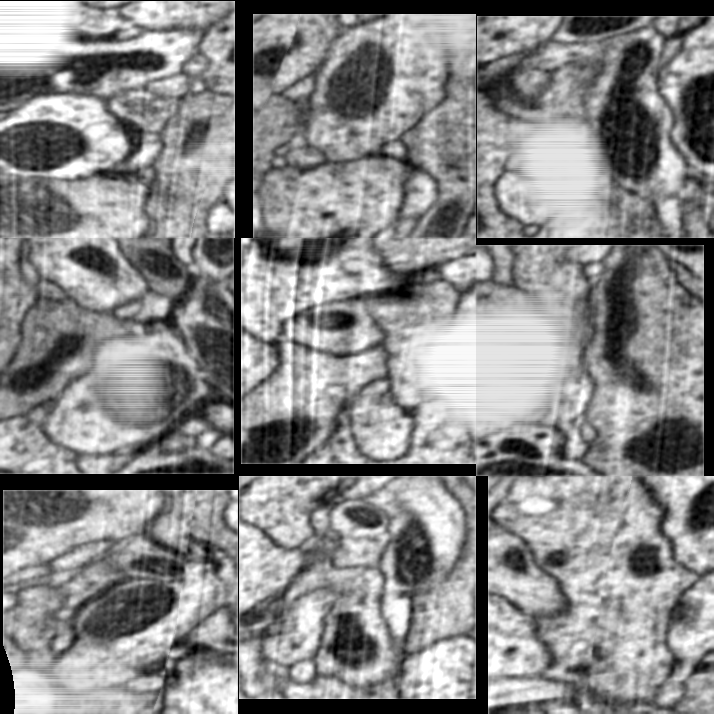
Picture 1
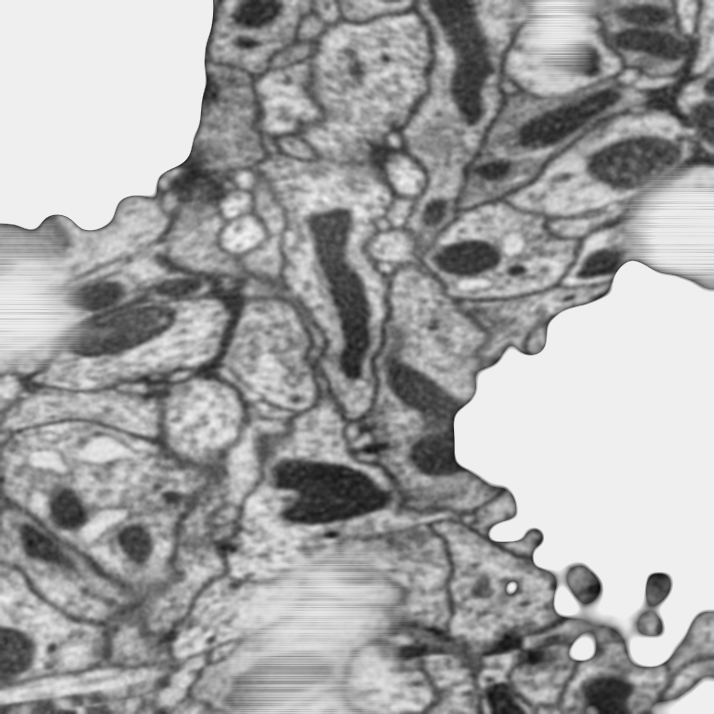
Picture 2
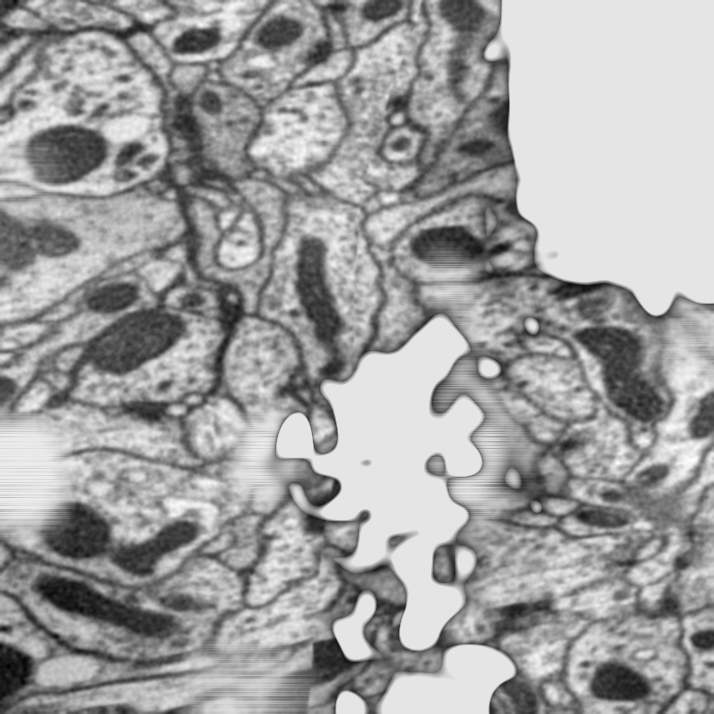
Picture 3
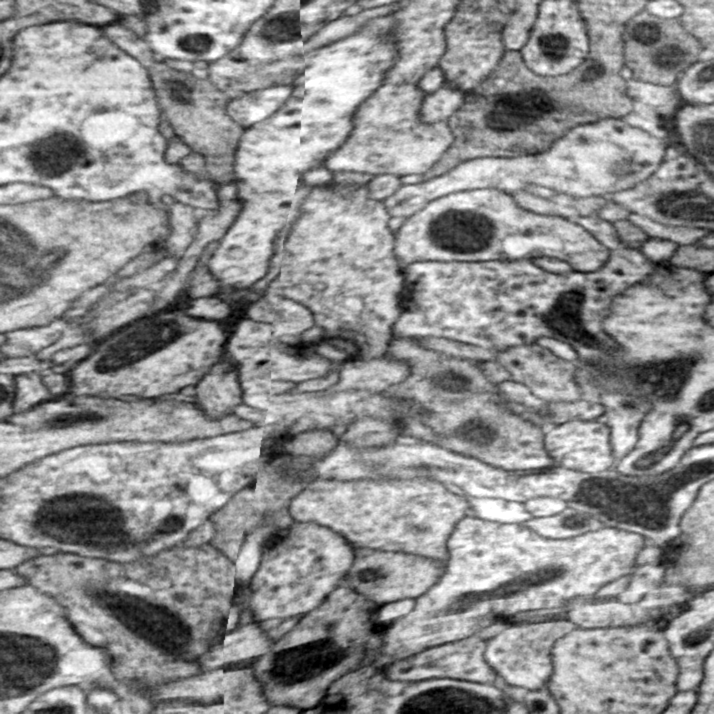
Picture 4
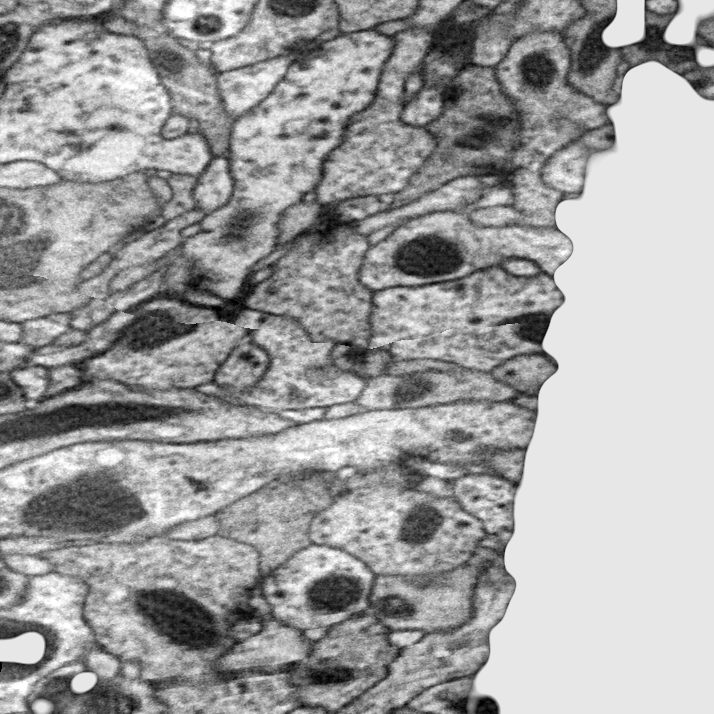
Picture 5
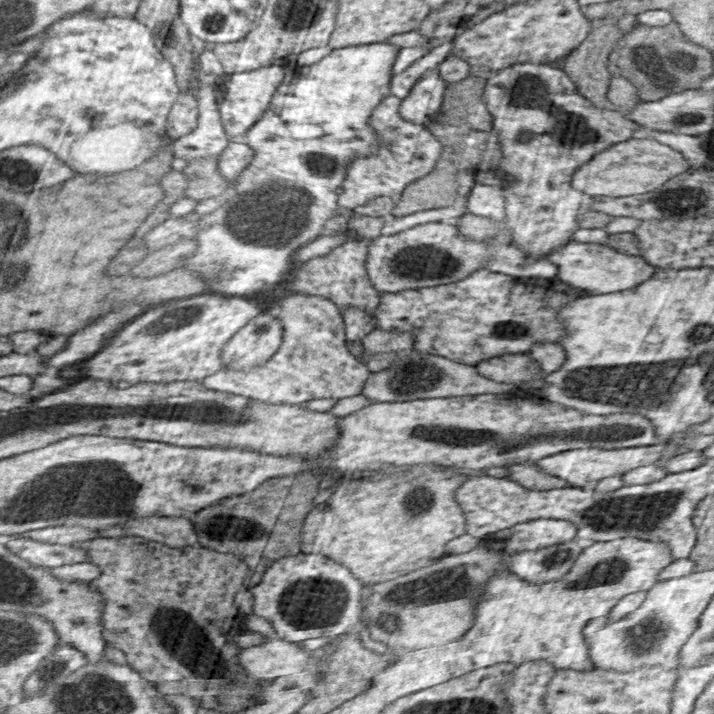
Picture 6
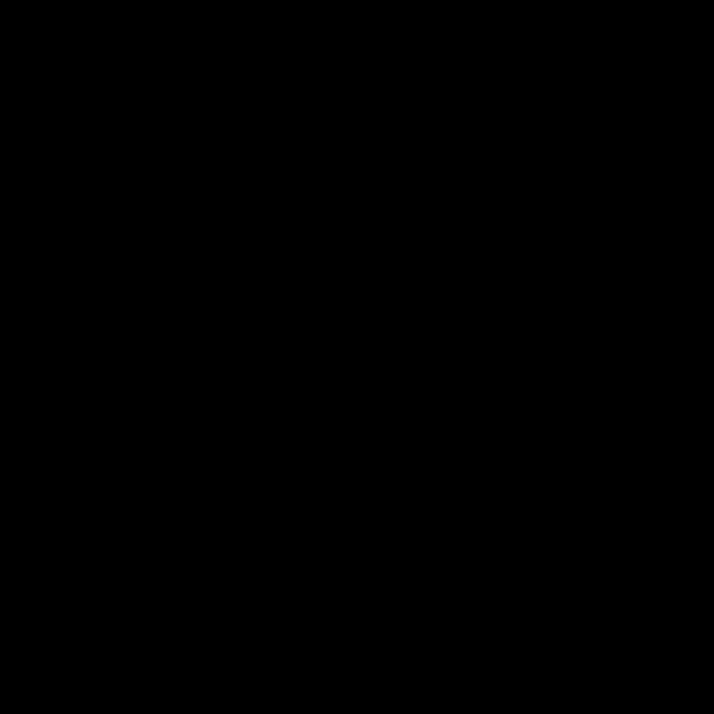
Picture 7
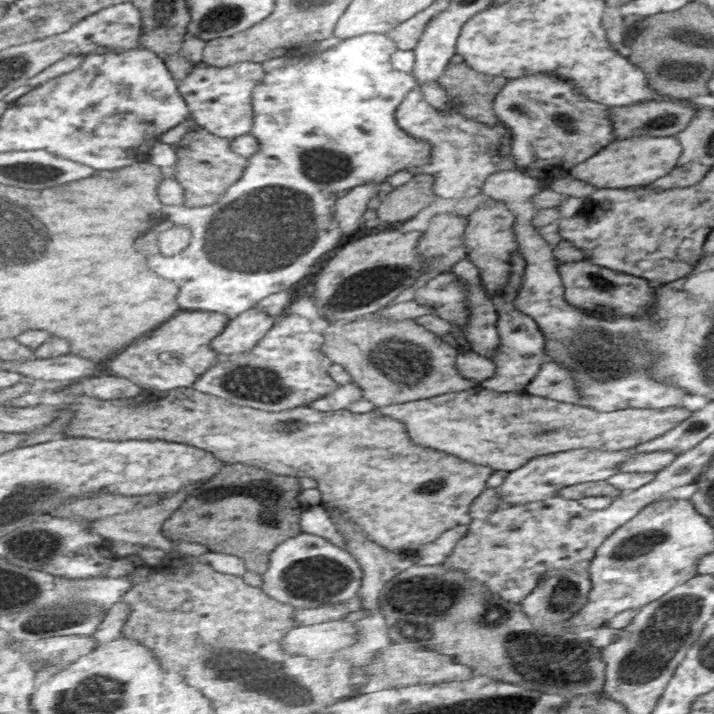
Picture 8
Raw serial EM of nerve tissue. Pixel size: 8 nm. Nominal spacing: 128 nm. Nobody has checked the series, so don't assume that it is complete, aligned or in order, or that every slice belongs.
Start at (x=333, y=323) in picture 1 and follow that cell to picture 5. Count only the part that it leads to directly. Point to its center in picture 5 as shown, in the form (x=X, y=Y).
(x=433, y=604)

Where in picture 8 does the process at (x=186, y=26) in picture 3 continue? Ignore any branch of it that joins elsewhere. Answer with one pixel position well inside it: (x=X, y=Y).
(x=223, y=3)

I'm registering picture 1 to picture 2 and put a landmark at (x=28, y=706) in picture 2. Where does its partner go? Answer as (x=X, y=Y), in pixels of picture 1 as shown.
(x=497, y=710)

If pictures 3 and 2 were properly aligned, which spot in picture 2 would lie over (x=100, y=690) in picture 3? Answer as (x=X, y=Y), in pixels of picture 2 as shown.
(x=110, y=672)

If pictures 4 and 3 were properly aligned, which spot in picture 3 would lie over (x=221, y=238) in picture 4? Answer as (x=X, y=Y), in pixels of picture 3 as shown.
(x=225, y=223)

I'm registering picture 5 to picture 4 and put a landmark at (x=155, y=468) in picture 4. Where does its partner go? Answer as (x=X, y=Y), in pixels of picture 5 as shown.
(x=168, y=468)

